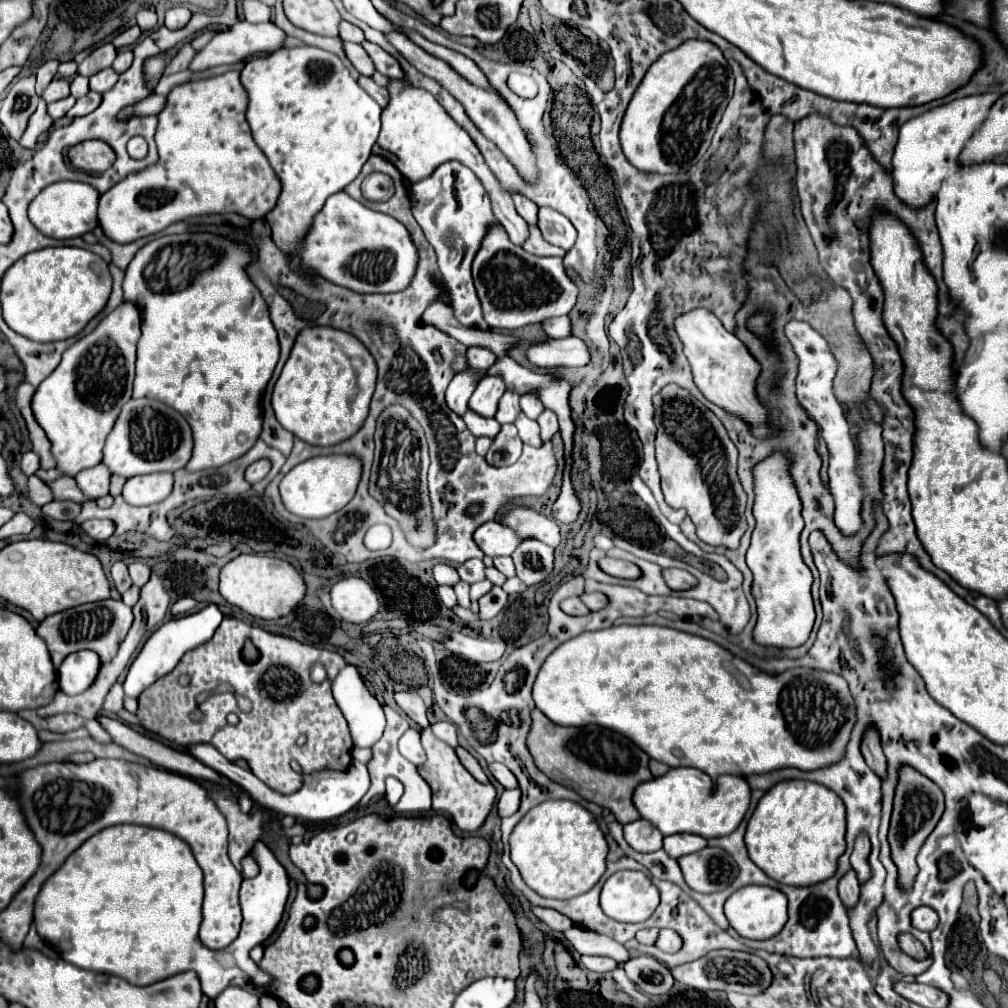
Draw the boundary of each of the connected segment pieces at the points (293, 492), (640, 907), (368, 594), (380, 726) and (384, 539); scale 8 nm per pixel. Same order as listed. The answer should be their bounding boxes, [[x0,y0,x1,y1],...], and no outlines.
[[281,454,363,518],[601,870,659,922],[331,578,379,624],[333,666,385,748],[365,524,391,550]]

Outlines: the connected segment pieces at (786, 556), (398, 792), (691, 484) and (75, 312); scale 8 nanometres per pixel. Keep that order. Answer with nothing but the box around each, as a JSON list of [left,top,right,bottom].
[[747,452,815,648],[387,778,403,806],[655,384,747,550],[1,248,111,342]]

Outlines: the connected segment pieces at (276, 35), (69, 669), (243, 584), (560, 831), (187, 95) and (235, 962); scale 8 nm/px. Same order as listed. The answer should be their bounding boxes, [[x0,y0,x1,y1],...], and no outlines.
[[189,20,285,72],[59,650,99,694],[219,554,307,620],[509,800,609,900],[99,70,281,244],[35,824,289,998]]

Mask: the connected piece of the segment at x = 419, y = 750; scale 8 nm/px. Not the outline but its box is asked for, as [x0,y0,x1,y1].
[399,728,425,766]

